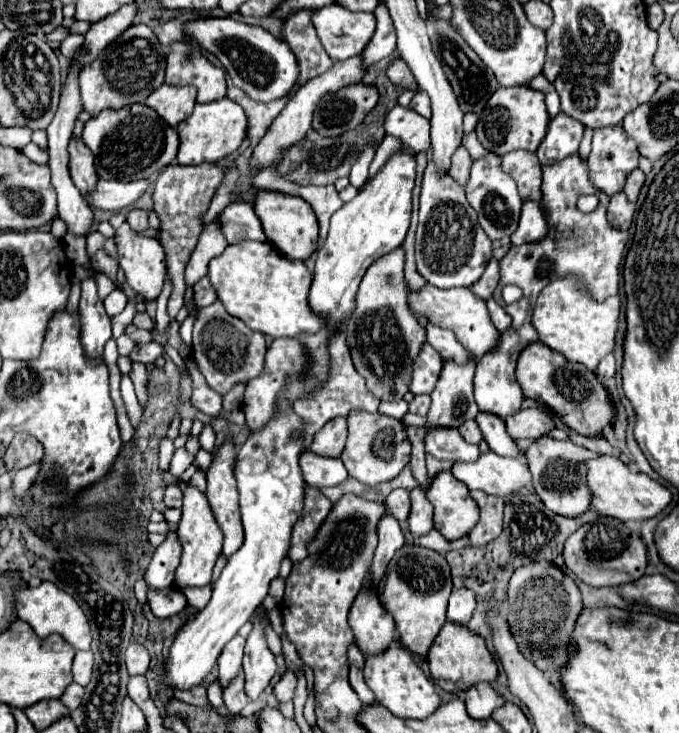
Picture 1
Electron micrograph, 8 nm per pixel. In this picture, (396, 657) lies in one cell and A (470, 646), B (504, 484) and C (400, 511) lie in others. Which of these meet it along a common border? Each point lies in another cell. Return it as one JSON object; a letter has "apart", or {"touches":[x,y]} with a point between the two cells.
{"A":{"touches":[433,683]},"B":"apart","C":"apart"}

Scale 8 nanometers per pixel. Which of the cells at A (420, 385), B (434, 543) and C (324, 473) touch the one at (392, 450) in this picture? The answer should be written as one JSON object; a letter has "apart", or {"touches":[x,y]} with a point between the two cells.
{"A":"apart","B":"apart","C":{"touches":[344,466]}}

